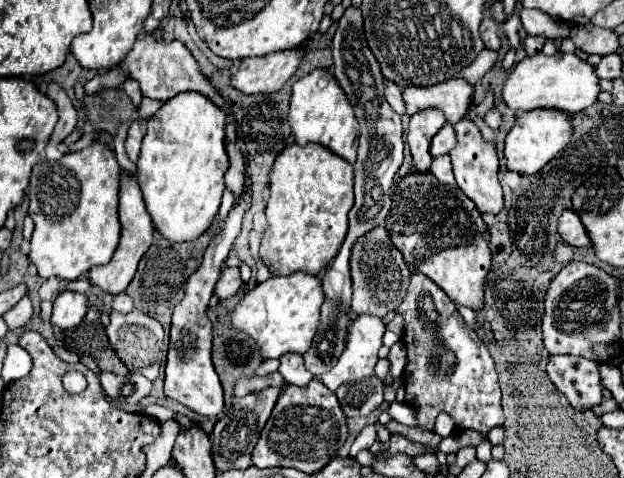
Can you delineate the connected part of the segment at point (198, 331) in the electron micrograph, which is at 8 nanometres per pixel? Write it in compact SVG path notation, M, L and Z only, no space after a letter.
M241 199L233 205L221 235L209 243L201 267L197 269L197 273L193 273L193 277L189 277L185 287L185 297L173 309L173 319L171 319L171 341L169 341L169 355L165 367L165 395L205 417L219 417L225 409L221 381L211 363L211 321L207 319L205 311L209 307L209 299L213 295L215 283L221 275L221 263L227 259L229 249L241 231L241 221L247 205L249 199Z

